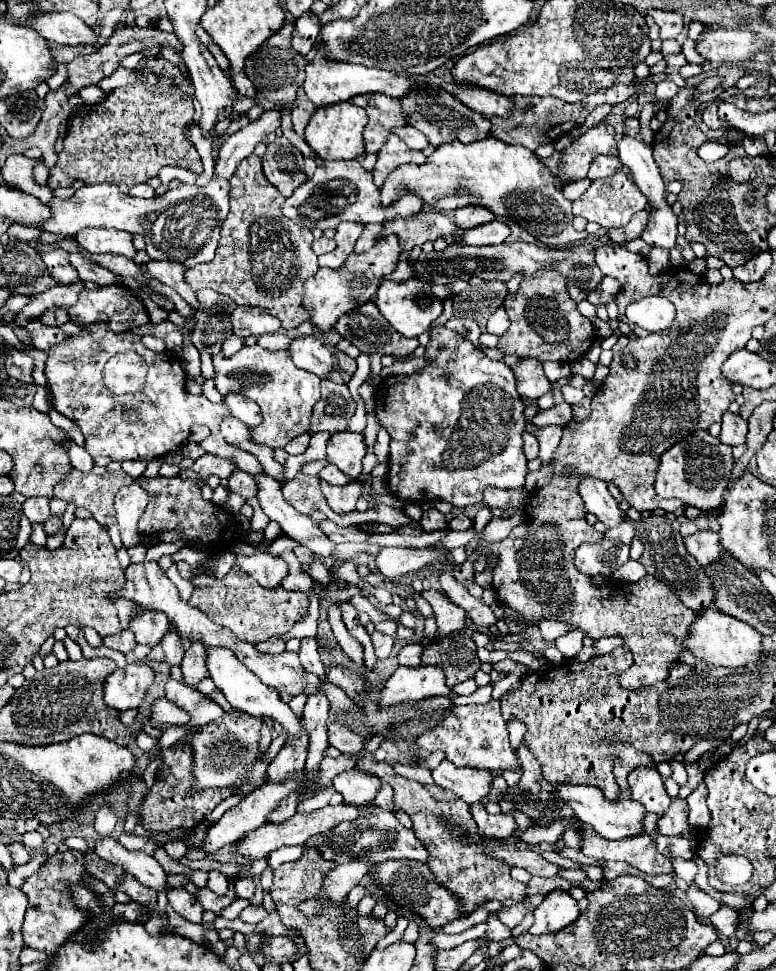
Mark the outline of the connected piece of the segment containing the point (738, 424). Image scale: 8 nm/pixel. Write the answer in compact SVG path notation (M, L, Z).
M730 411L722 415L722 431L720 431L720 441L728 445L742 445L746 443L746 433L748 433L748 423Z

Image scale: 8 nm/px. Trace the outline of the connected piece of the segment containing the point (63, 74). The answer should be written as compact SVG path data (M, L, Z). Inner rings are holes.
M58 63L57 72L46 82L49 86L50 91L60 88L68 75L67 65L64 63Z

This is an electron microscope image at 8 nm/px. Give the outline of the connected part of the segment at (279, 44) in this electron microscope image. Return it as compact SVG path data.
M292 21L284 23L282 29L278 29L278 33L274 33L266 43L262 43L262 49L254 51L248 59L246 59L246 65L244 65L244 73L246 77L254 83L256 87L256 93L262 95L266 101L270 101L272 105L282 105L282 133L286 139L290 139L290 143L294 143L304 155L310 155L310 147L306 145L306 141L302 137L298 137L292 129L292 121L290 121L290 115L286 115L286 105L290 105L290 101L296 99L296 91L304 85L304 79L306 79L306 65L310 63L306 57L302 57L300 53L294 53L292 49Z

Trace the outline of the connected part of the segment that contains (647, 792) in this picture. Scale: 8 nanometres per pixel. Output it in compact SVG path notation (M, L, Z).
M634 769L628 777L628 785L632 791L632 799L642 803L648 813L662 815L670 805L670 797L662 785L662 777L656 769Z

